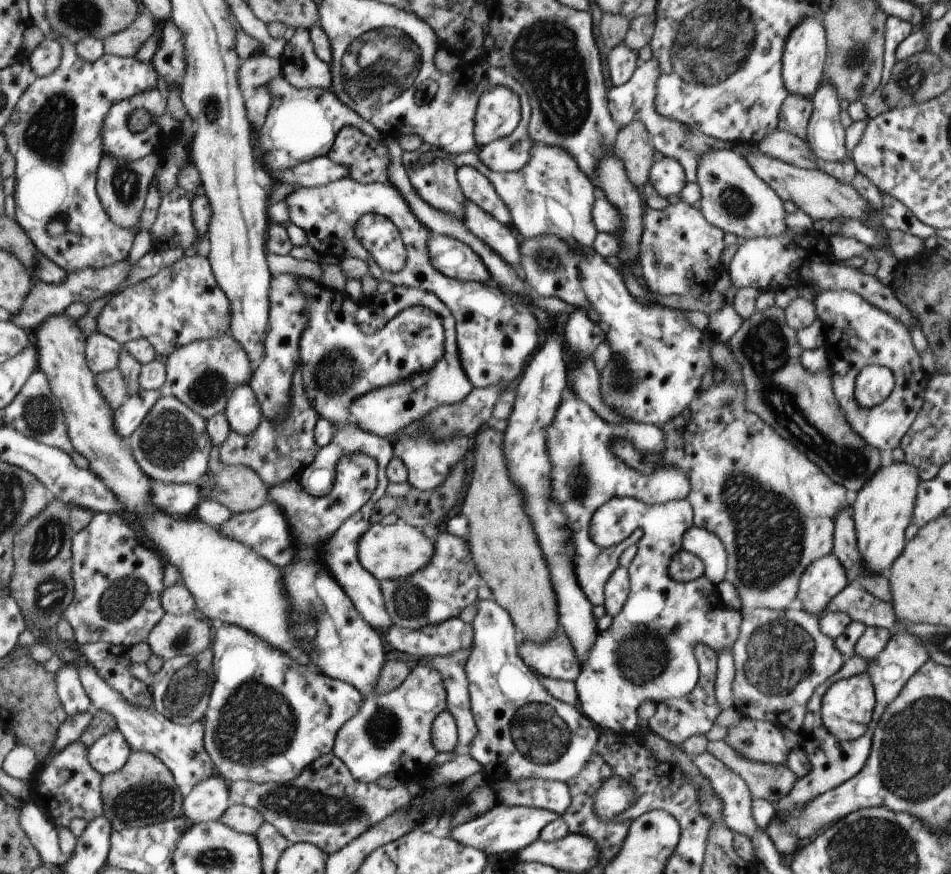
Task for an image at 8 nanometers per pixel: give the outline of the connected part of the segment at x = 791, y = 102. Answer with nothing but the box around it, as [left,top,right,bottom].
[777,94,813,140]

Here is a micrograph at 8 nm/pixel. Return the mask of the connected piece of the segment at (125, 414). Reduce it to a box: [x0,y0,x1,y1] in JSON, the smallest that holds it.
[115,390,163,438]

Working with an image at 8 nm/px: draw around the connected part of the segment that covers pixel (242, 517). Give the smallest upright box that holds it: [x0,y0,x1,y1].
[219,502,299,566]

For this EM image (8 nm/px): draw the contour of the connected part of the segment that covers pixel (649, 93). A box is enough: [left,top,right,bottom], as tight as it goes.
[607,60,733,182]

